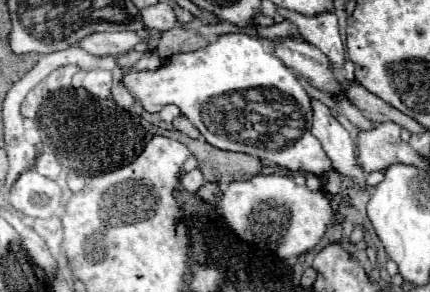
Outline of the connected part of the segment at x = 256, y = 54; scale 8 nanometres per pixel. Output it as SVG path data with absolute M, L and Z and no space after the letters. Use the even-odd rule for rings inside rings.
M243 32L223 34L215 42L199 48L195 52L179 52L167 58L157 70L135 70L129 68L121 84L139 100L145 112L161 112L165 106L175 104L181 114L201 132L201 136L219 150L245 152L261 160L275 162L293 172L311 172L323 176L331 170L331 162L321 148L321 142L311 132L313 126L313 106L305 88L299 84L295 74L273 56L257 36ZM251 88L279 90L281 94L293 98L293 102L273 102L249 104L245 92ZM255 106L253 110L245 110ZM247 114L261 114L261 122L249 122Z

